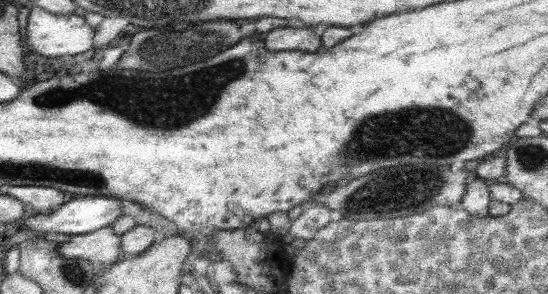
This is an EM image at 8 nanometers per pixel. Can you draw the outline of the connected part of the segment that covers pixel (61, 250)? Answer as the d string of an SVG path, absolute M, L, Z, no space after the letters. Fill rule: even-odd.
M111 225L97 229L91 233L85 235L74 235L67 242L61 242L58 244L57 253L63 257L63 259L83 259L89 262L98 263L115 263L118 259L121 259L121 239L119 235L113 233Z

